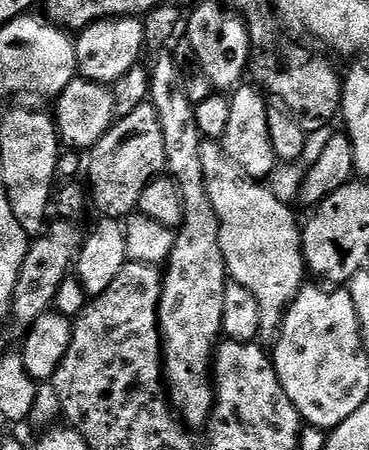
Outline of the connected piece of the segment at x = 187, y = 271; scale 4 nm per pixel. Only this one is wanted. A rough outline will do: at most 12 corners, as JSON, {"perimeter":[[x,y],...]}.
{"perimeter":[[174,54],[149,102],[183,224],[162,272],[171,406],[206,428],[229,282],[201,173],[195,104]]}

